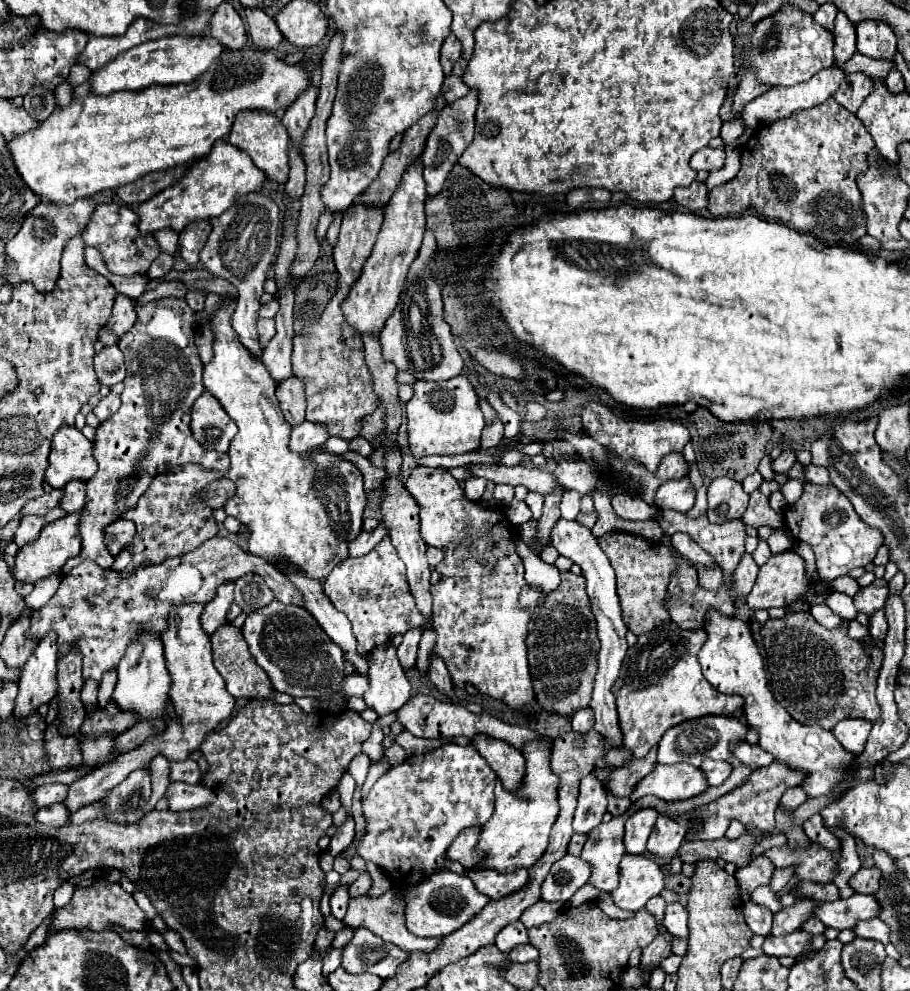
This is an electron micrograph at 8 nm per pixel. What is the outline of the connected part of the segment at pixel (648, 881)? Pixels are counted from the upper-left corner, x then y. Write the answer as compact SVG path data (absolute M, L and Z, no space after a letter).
M625 854L621 864L619 864L619 886L617 886L617 890L611 892L611 898L615 900L615 904L619 908L629 910L629 912L637 912L637 910L645 908L649 898L657 896L663 890L663 880L665 880L665 874L655 862L651 862L643 856Z

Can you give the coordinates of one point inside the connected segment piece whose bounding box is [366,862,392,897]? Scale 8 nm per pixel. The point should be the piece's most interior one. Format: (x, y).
(381, 883)

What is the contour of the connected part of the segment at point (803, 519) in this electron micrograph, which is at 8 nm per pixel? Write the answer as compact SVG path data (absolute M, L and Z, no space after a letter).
M807 482L803 496L785 508L785 526L795 540L807 542L817 558L817 572L821 580L835 580L849 574L853 568L865 568L873 562L879 546L883 544L883 534L869 528L855 512L853 504L841 494L833 484L817 486Z

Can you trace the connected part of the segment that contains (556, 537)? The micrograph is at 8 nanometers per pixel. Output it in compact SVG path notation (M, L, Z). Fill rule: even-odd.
M559 520L551 532L551 546L557 548L557 552L565 558L571 558L577 566L581 566L583 576L587 580L587 596L591 600L591 610L597 620L597 634L601 640L601 650L599 650L599 670L595 676L595 688L593 688L593 700L591 700L591 710L595 712L595 730L601 732L605 738L605 754L609 752L611 746L623 746L623 734L617 722L617 710L615 710L615 694L613 694L613 684L619 676L621 662L627 652L627 624L623 622L621 616L621 606L619 606L619 596L615 592L615 572L609 564L609 558L605 552L599 548L597 538L591 534L589 528L577 524L575 520Z

